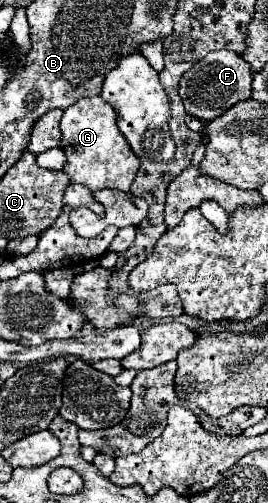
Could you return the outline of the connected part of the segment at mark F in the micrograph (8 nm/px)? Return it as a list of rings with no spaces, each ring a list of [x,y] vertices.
[[[220,49],[220,51],[208,53],[204,59],[196,61],[188,69],[188,73],[182,75],[178,93],[190,115],[198,117],[200,121],[212,121],[214,117],[218,117],[226,109],[230,109],[234,103],[250,99],[250,83],[252,83],[252,69],[244,61],[244,57],[234,51]]]

